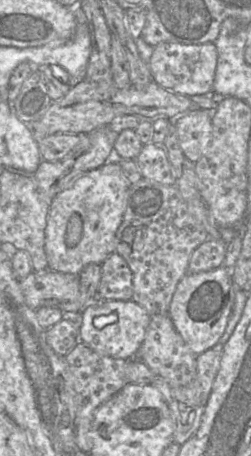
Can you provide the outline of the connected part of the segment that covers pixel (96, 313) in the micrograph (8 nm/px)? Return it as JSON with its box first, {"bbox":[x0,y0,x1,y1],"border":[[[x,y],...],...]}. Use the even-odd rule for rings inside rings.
{"bbox":[79,299,151,358],"border":[[[132,299],[91,301],[80,315],[79,342],[104,356],[135,358],[144,340],[150,317],[151,315]]]}

